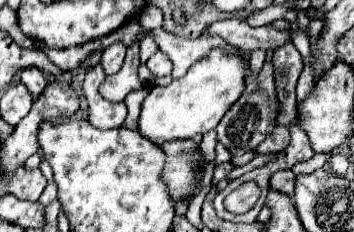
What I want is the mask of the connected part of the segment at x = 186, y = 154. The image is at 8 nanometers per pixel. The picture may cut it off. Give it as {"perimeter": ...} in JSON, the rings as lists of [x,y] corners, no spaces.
{"perimeter":[[[176,140],[160,144],[160,150],[166,154],[162,180],[168,186],[170,196],[176,198],[192,198],[202,188],[202,172],[196,170],[194,150],[198,146],[192,140]]]}

